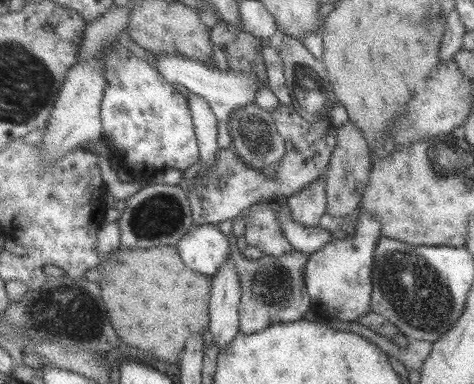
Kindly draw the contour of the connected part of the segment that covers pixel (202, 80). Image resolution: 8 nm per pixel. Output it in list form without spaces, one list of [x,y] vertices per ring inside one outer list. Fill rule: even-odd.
[[[179,54],[155,55],[154,66],[163,74],[163,77],[174,84],[183,85],[192,93],[206,99],[211,109],[218,117],[219,145],[223,149],[231,148],[233,145],[232,133],[230,132],[230,121],[232,115],[239,108],[253,103],[255,94],[262,87],[266,87],[267,79],[259,81],[253,74],[247,72],[233,71],[233,68],[219,69],[208,62],[197,61]]]

